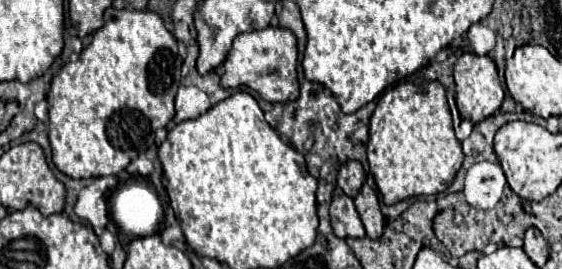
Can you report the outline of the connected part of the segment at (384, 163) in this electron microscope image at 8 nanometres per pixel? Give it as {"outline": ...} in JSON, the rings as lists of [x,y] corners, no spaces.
{"outline":[[[402,81],[384,91],[370,117],[370,139],[366,143],[366,151],[368,151],[370,173],[374,175],[378,191],[382,193],[386,205],[396,205],[398,201],[416,195],[442,193],[452,183],[456,171],[464,161],[462,145],[452,129],[452,117],[444,87],[438,81],[428,81],[420,85],[412,81]]]}

